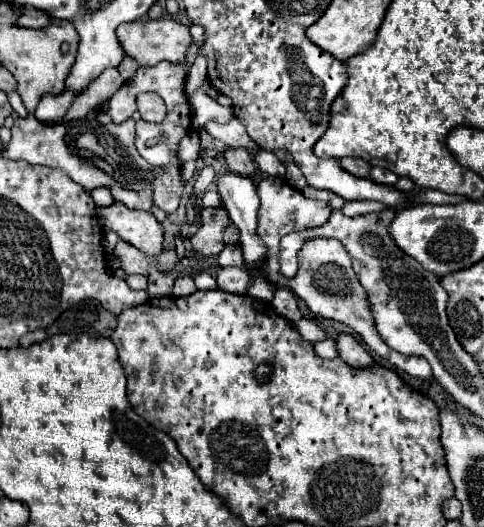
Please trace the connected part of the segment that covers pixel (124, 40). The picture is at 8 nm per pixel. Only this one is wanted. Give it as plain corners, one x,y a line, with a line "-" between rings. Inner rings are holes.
159,18
159,20
137,20
137,22
129,22
129,24
121,24
117,28
117,38
125,50
127,56
135,58
139,66
155,66
163,60
173,62
173,64
181,64
181,60
185,60
185,52
191,44
191,34
189,34
189,26
185,26
179,20
173,18

